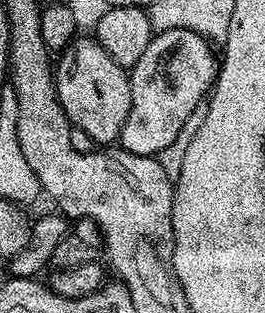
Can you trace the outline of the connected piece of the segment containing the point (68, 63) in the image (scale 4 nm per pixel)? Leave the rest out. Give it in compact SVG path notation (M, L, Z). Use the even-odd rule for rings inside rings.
M76 38L57 57L54 89L71 125L84 130L93 138L95 145L110 146L121 137L132 106L130 78L127 69L121 68L97 40L82 39Z

